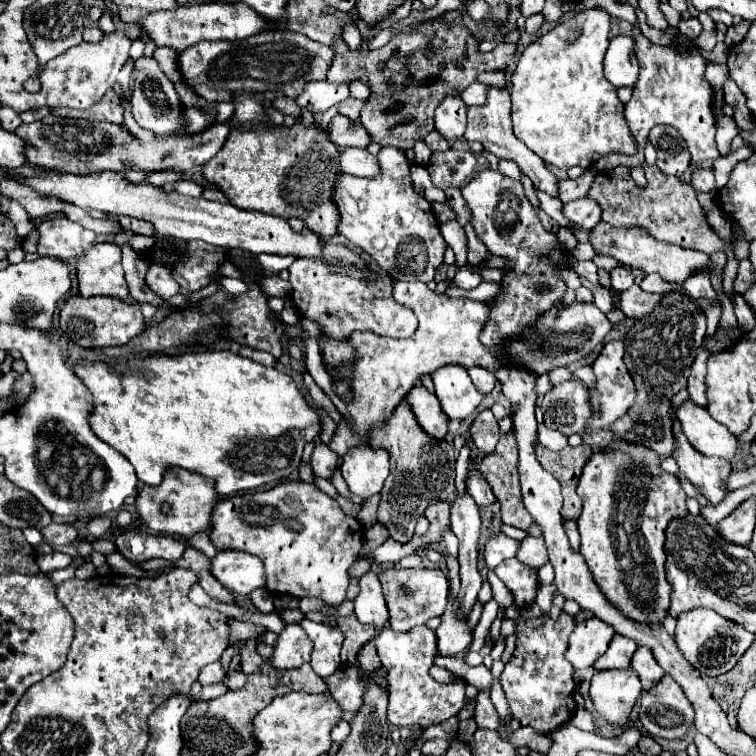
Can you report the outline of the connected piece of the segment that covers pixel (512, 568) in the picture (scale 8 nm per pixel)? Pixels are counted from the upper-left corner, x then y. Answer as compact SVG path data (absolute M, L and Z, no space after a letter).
M509 558L497 566L495 574L501 578L501 582L505 582L507 590L513 596L513 604L519 610L531 608L537 596L537 588L539 588L537 568L531 568L519 562L517 558Z

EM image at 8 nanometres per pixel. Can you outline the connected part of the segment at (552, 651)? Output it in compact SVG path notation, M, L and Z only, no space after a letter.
M561 614L559 620L515 618L515 652L505 664L501 684L511 706L511 716L517 718L521 726L531 726L541 734L551 734L553 730L567 724L575 714L573 668L565 660L567 640L575 624L575 618L569 614Z

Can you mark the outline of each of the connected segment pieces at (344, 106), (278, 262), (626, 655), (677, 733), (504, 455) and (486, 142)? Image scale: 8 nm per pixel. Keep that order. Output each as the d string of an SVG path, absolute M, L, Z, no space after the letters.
M347 98L347 100L343 100L343 102L341 102L339 112L341 112L343 116L351 118L351 120L357 120L357 118L359 118L359 112L361 112L361 108L363 108L363 104L365 104L365 102L361 102L361 100Z
M259 254L257 256L261 268L265 268L265 272L281 272L283 268L289 268L289 264L295 260L293 256L275 256L275 254Z
M615 634L615 640L611 640L611 648L607 648L607 652L595 662L595 668L597 670L627 668L635 650L637 650L635 640L627 640L627 636Z
M663 676L655 688L639 696L639 724L651 738L681 738L693 724L693 708L681 686Z
M501 434L495 452L485 456L477 468L479 472L483 472L483 476L487 476L487 482L491 484L493 494L501 504L503 524L527 530L533 520L521 502L515 434Z
M489 86L487 88L487 100L483 106L469 106L467 108L467 130L465 130L465 140L477 140L485 146L487 152L495 154L497 158L507 158L513 160L523 174L527 174L533 182L533 186L541 192L547 192L549 196L557 196L557 188L559 188L559 180L547 170L547 166L543 164L543 160L531 152L521 140L515 138L513 130L511 130L511 100L507 94L507 88L497 88L497 86Z

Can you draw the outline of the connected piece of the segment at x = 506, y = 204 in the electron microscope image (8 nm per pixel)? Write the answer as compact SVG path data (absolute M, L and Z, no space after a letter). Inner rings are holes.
M483 170L473 176L465 188L461 188L461 194L471 210L469 224L475 228L475 234L483 240L491 254L505 258L501 292L491 302L491 318L487 318L487 328L483 328L483 336L479 338L483 344L487 344L487 348L503 348L507 340L533 326L535 320L567 292L567 286L561 278L561 270L569 268L565 248L559 244L555 234L543 228L533 206L525 198L519 180L511 180L495 170ZM537 284L551 284L553 290L539 294L535 290Z

